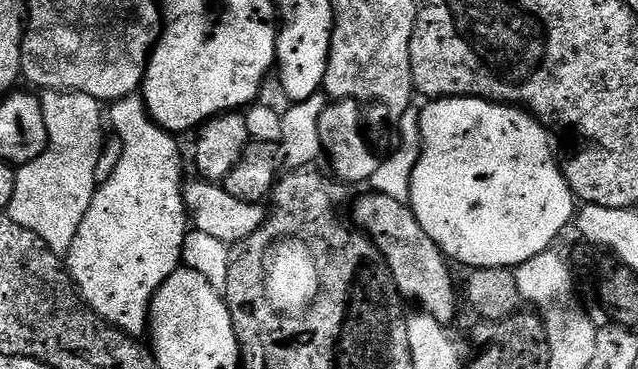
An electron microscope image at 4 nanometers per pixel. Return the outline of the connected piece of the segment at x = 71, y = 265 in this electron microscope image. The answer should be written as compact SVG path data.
M131 95L122 97L119 101L113 102L108 109L108 125L114 128L113 136L122 145L122 154L120 155L120 163L116 163L116 171L112 171L112 175L108 175L106 181L101 182L94 190L94 198L88 207L88 211L84 215L84 219L80 223L80 229L76 231L76 237L72 239L72 247L69 253L65 254L64 264L69 272L70 280L75 289L78 290L79 297L82 298L86 308L91 309L97 317L104 319L109 325L114 325L128 336L135 339L141 338L147 332L148 320L150 318L150 300L156 295L156 291L168 279L168 275L172 275L178 268L183 265L192 271L200 271L200 275L204 275L208 279L208 283L212 283L212 287L222 291L228 283L228 259L230 246L225 245L220 239L215 239L212 235L204 235L204 231L194 229L186 237L186 229L188 230L188 214L186 204L182 198L184 188L184 180L182 181L182 153L178 150L179 138L175 134L169 133L166 129L162 129L150 117L150 112L146 110L146 102L141 96Z

